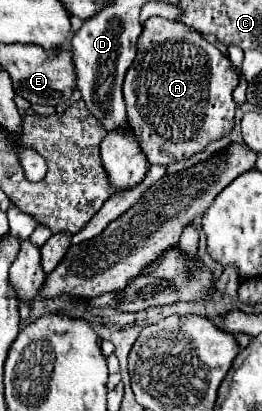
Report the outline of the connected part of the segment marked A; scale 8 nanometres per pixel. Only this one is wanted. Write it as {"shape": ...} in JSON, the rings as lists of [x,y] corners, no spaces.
{"shape":[[[149,18],[143,26],[143,34],[139,36],[135,62],[125,74],[123,82],[127,118],[149,164],[173,164],[185,160],[203,150],[209,142],[231,132],[233,114],[237,108],[233,90],[237,88],[237,84],[239,76],[231,68],[229,58],[223,56],[203,36],[199,36],[199,32],[193,32],[183,24],[167,18]]]}

